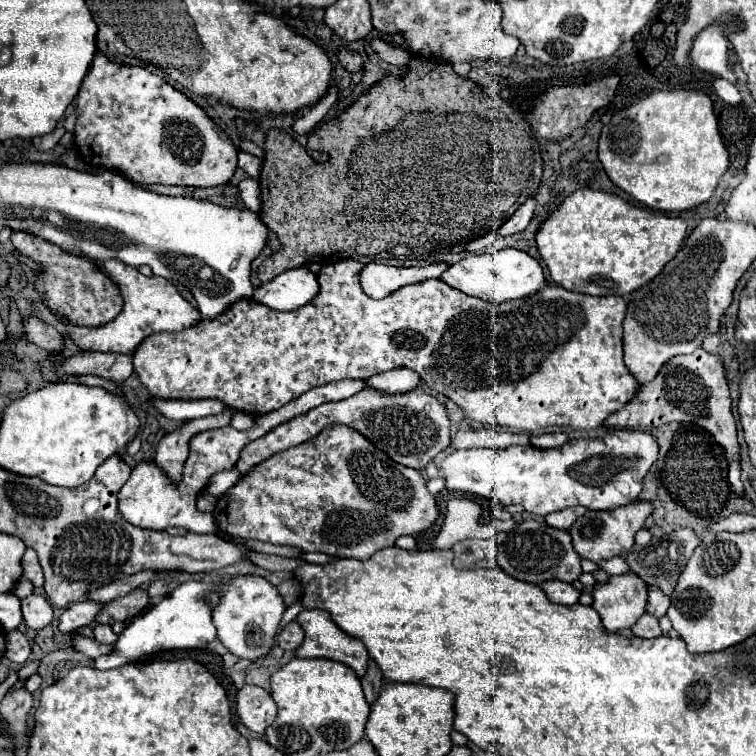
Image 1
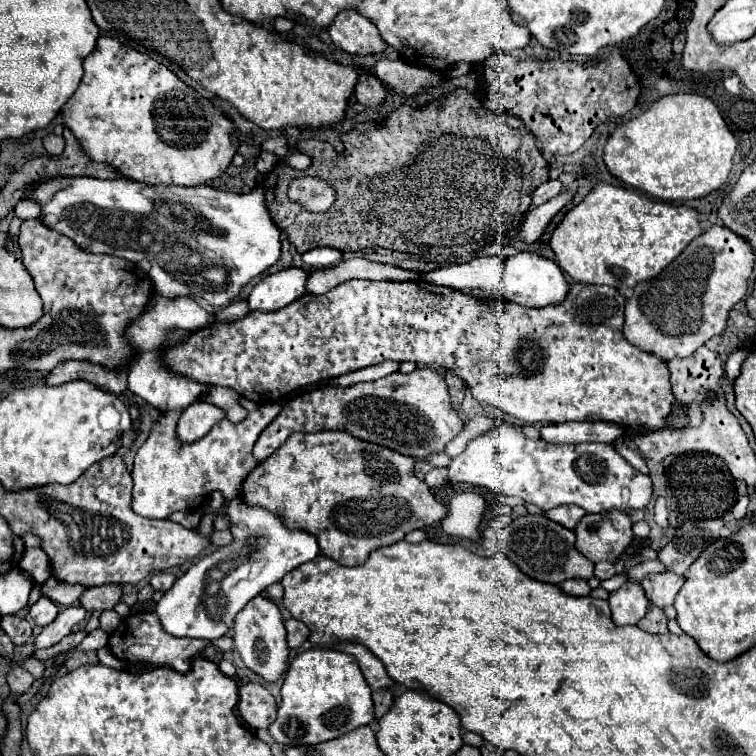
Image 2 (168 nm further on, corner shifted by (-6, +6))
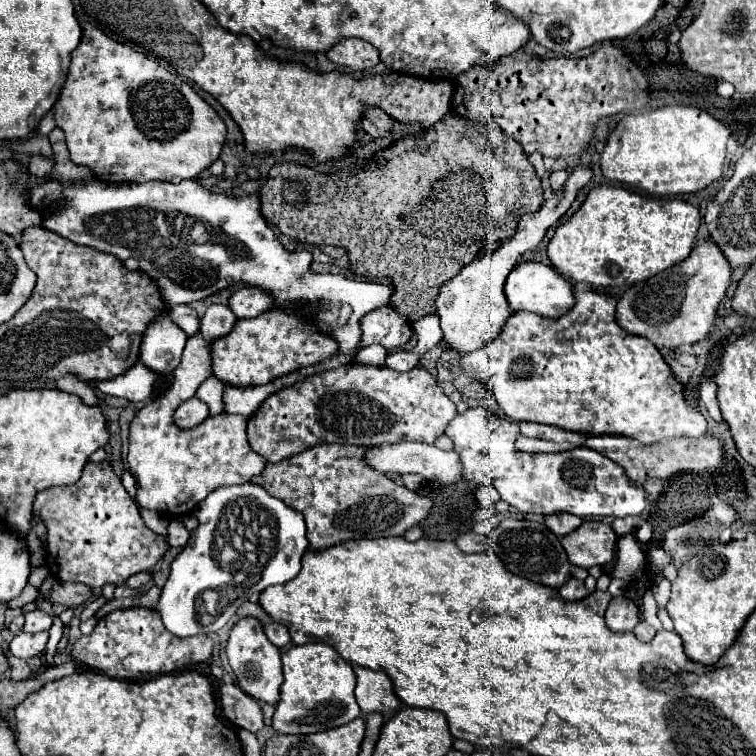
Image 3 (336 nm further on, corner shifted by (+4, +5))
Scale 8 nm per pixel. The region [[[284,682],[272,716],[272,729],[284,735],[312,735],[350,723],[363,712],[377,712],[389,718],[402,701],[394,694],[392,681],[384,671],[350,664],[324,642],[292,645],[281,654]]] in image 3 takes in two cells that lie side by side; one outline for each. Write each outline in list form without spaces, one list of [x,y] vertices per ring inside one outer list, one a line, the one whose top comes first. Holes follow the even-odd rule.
[[[324,642],[292,645],[281,654],[284,682],[272,716],[272,729],[284,735],[312,735],[341,727],[363,713],[355,699],[353,664]]]
[[[353,664],[357,684],[355,699],[362,712],[377,712],[389,718],[396,714],[402,701],[394,694],[392,681],[384,671],[372,670]]]

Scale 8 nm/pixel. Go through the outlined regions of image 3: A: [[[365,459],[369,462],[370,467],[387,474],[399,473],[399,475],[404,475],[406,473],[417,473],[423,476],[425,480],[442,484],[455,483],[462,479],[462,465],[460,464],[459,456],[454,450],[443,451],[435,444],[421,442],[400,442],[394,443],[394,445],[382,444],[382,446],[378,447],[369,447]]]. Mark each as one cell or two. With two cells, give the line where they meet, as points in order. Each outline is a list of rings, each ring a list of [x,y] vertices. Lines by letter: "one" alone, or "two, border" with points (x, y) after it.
A: one

